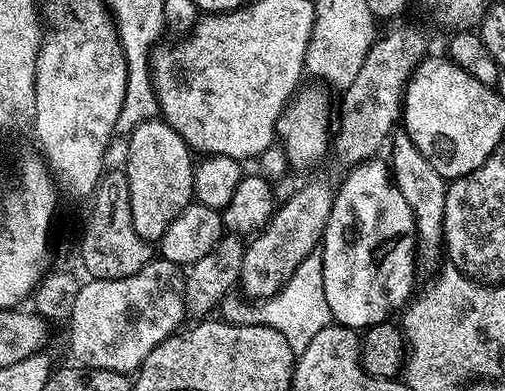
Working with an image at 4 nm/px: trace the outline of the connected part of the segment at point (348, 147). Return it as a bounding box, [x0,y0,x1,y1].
[333,25,428,167]

